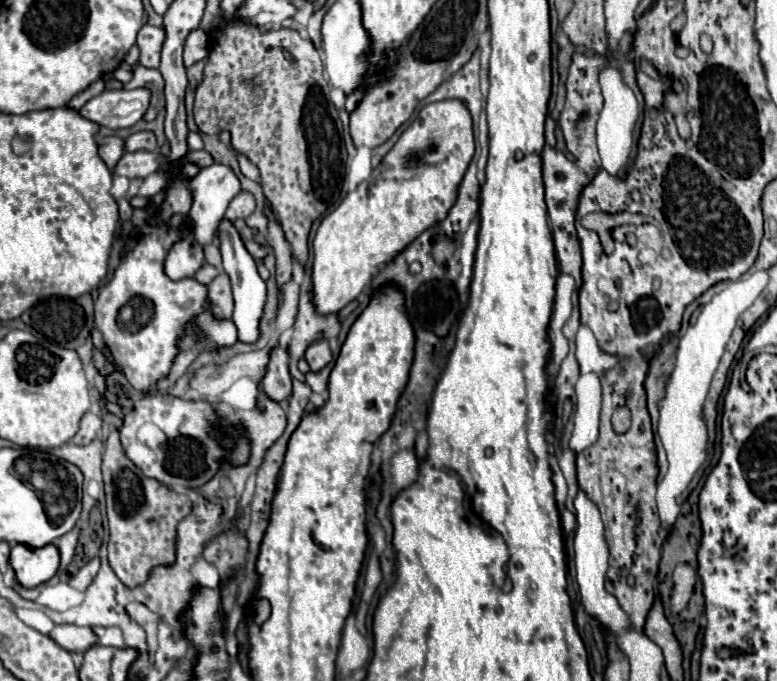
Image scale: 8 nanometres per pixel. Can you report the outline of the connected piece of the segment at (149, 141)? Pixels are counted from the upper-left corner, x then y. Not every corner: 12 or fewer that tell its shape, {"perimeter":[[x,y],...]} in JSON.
{"perimeter":[[136,132],[126,150],[158,150],[154,132]]}

